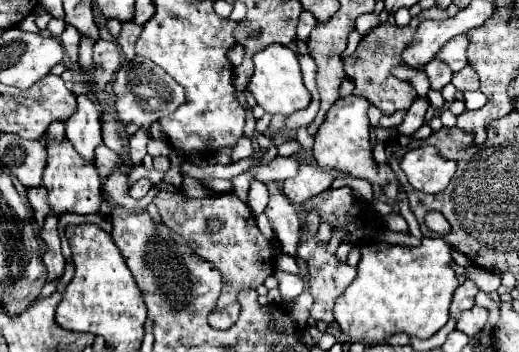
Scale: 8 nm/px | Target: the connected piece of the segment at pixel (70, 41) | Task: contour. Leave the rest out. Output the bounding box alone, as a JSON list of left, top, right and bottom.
[60,26,80,66]

